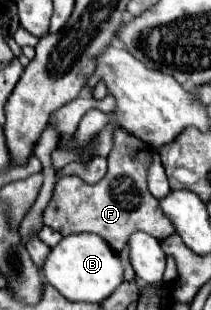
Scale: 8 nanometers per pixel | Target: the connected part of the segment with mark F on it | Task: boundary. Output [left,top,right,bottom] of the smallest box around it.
[43,124,175,252]

